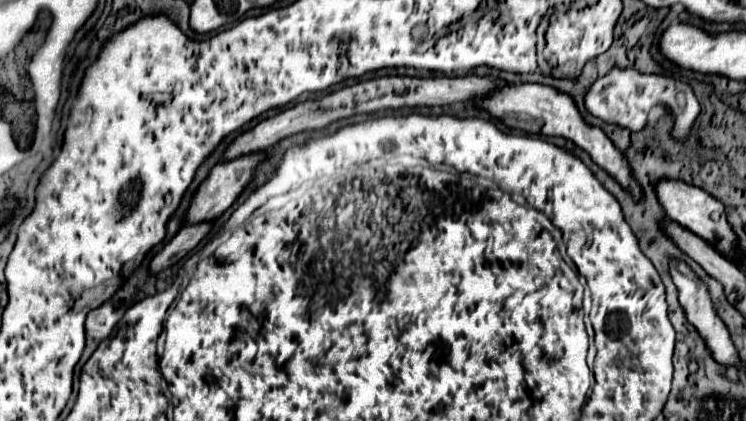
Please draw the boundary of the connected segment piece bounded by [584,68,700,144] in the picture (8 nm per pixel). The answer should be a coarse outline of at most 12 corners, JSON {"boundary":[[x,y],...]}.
{"boundary":[[614,68],[584,94],[608,124],[644,130],[648,112],[668,104],[674,142],[700,114],[686,82]]}

